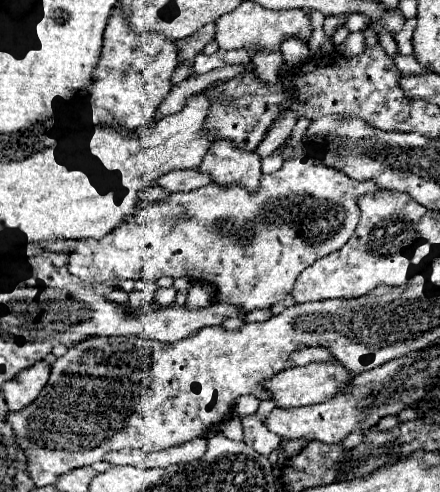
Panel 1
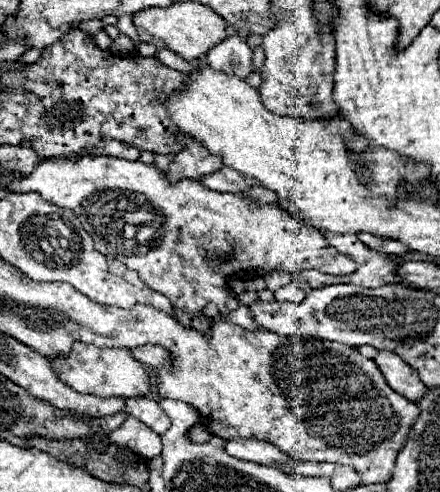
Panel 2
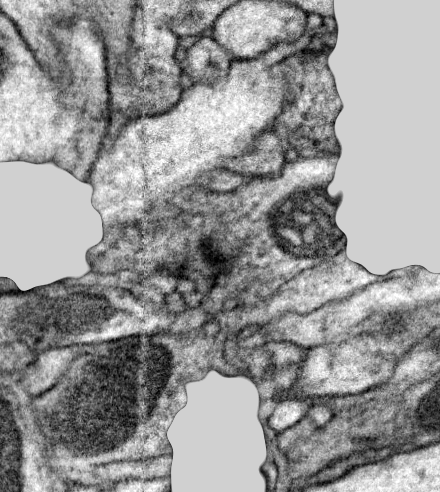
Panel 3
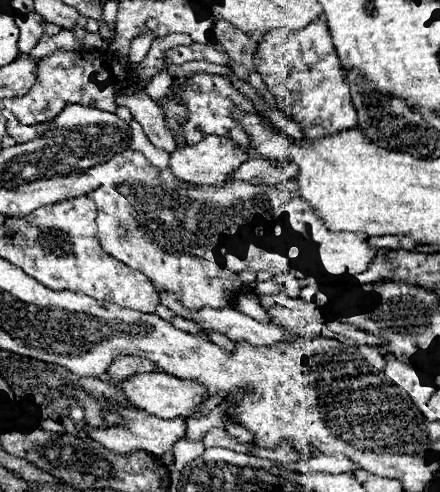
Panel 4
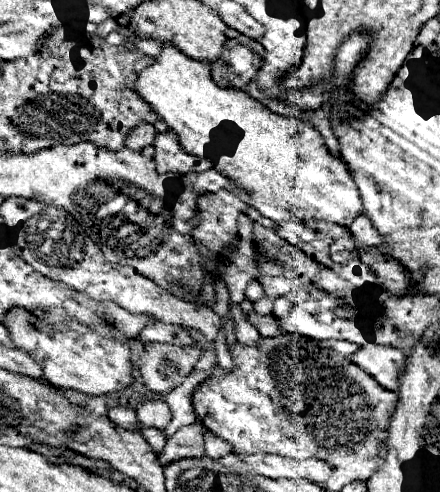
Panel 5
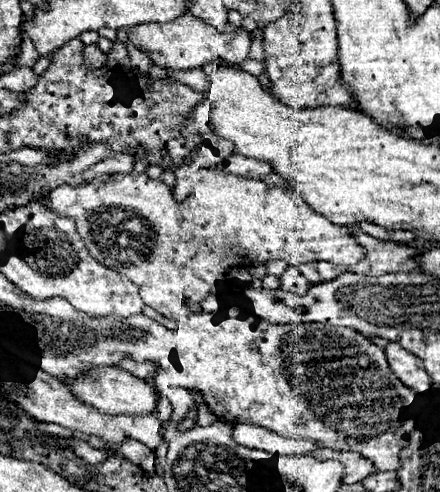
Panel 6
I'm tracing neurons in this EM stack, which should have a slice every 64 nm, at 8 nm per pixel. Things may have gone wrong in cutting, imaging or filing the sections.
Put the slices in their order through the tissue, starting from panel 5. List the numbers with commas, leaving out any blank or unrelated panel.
5, 3, 2, 6, 1, 4

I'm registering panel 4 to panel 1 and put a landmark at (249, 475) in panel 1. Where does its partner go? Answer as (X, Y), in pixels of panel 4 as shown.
(200, 481)

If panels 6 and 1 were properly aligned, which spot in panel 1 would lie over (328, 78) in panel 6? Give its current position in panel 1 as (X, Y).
(112, 91)

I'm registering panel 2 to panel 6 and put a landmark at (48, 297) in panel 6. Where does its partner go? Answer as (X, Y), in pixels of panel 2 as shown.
(49, 284)

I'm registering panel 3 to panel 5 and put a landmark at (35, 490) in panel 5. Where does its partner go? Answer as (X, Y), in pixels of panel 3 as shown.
(404, 490)

